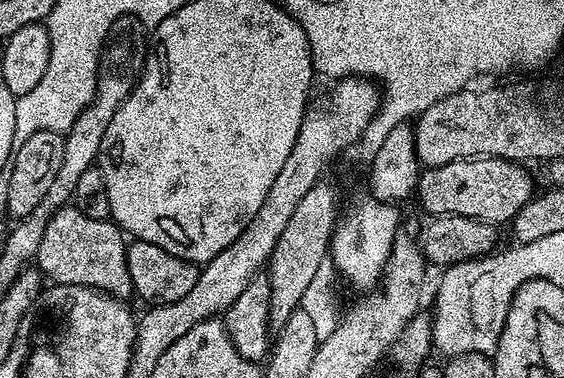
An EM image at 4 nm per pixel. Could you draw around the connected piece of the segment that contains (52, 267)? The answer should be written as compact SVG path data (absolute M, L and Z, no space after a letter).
M67 205L50 218L48 229L44 229L36 267L51 284L94 287L115 299L126 301L132 295L126 264L127 246L124 232L117 223L110 219L93 219L85 215L79 207Z

